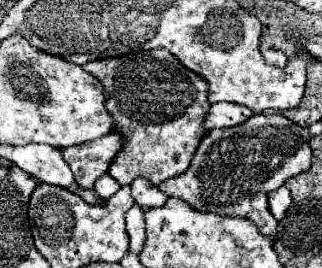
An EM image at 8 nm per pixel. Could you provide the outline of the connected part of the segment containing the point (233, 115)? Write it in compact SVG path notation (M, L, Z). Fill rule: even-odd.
M214 103L204 119L204 131L216 129L216 127L234 127L244 123L252 111L244 105L232 105L232 103Z

